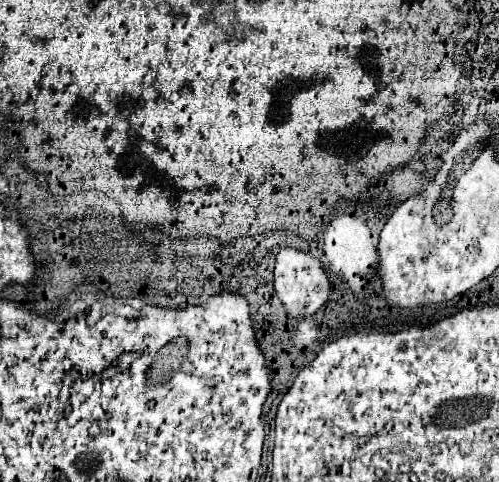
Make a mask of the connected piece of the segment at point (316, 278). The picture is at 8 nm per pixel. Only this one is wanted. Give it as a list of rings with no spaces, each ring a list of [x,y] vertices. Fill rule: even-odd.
[[[281,248],[276,256],[274,268],[274,287],[276,294],[285,304],[285,310],[293,318],[305,318],[321,310],[325,300],[329,300],[329,278],[323,270],[323,264],[295,248]]]

